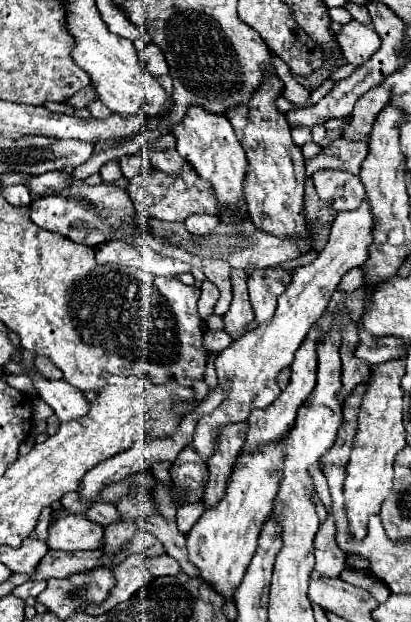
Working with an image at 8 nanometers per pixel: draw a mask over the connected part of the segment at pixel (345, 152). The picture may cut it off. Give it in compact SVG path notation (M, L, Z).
M343 138L323 146L321 152L305 160L305 174L311 178L317 170L345 170L359 174L361 162L367 156L367 142L347 142Z

